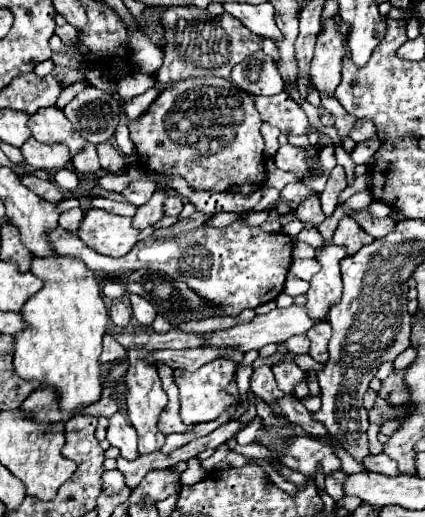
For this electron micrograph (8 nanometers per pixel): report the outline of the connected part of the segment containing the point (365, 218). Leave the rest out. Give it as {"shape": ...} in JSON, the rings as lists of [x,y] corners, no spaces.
{"shape":[[[362,209],[362,211],[350,211],[348,217],[352,217],[374,239],[380,239],[380,237],[388,235],[396,227],[396,221],[392,221],[390,217],[378,219],[378,217],[372,217],[366,209]]]}

